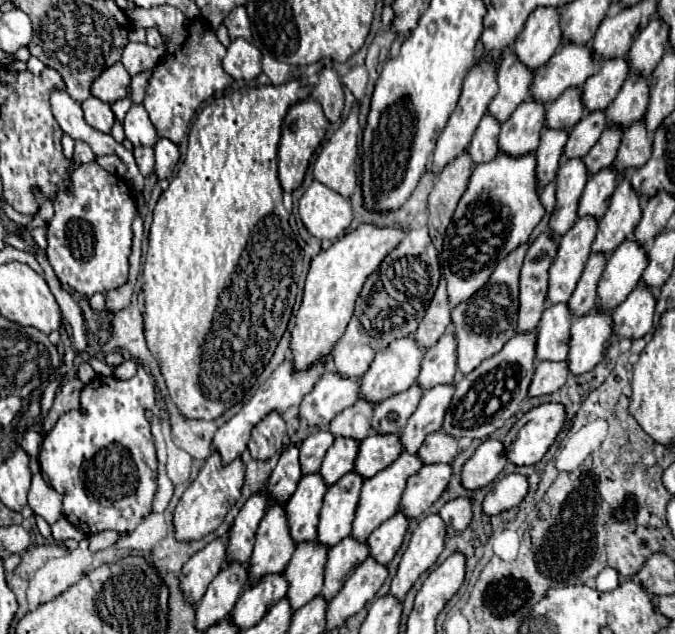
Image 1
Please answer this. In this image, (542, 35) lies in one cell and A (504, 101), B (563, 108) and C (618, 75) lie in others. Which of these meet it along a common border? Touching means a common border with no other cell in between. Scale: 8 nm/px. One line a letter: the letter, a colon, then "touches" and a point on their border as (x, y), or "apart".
A: touches (521, 61)
B: apart
C: apart

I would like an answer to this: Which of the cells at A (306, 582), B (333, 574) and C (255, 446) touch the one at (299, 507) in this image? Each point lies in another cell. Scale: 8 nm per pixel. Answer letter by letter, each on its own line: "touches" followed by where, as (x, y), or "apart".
A: touches (305, 542)
B: apart
C: apart

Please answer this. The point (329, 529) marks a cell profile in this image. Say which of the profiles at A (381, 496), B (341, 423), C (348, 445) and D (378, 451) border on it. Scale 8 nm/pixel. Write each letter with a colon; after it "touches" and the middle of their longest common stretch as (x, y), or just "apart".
A: touches (355, 507)
B: apart
C: touches (339, 479)
D: touches (358, 475)

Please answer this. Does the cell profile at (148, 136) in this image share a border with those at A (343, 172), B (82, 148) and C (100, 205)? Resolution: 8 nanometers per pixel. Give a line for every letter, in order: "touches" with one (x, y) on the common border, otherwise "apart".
A: apart
B: apart
C: apart

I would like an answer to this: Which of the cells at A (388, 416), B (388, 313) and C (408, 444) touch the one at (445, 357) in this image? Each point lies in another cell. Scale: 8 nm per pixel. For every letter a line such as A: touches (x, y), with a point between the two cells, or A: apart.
A: touches (419, 386)
B: apart
C: touches (437, 385)

